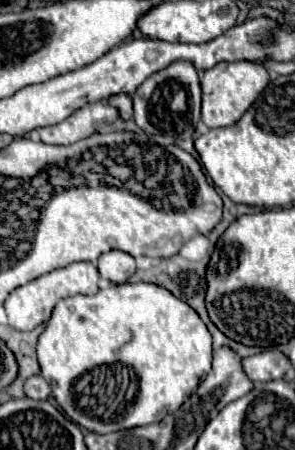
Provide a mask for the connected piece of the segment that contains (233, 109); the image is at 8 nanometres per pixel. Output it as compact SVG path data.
M233 61L233 63L217 63L201 77L203 87L203 111L201 119L207 127L227 127L241 119L241 115L253 105L257 95L267 87L269 73L263 65L253 61Z

